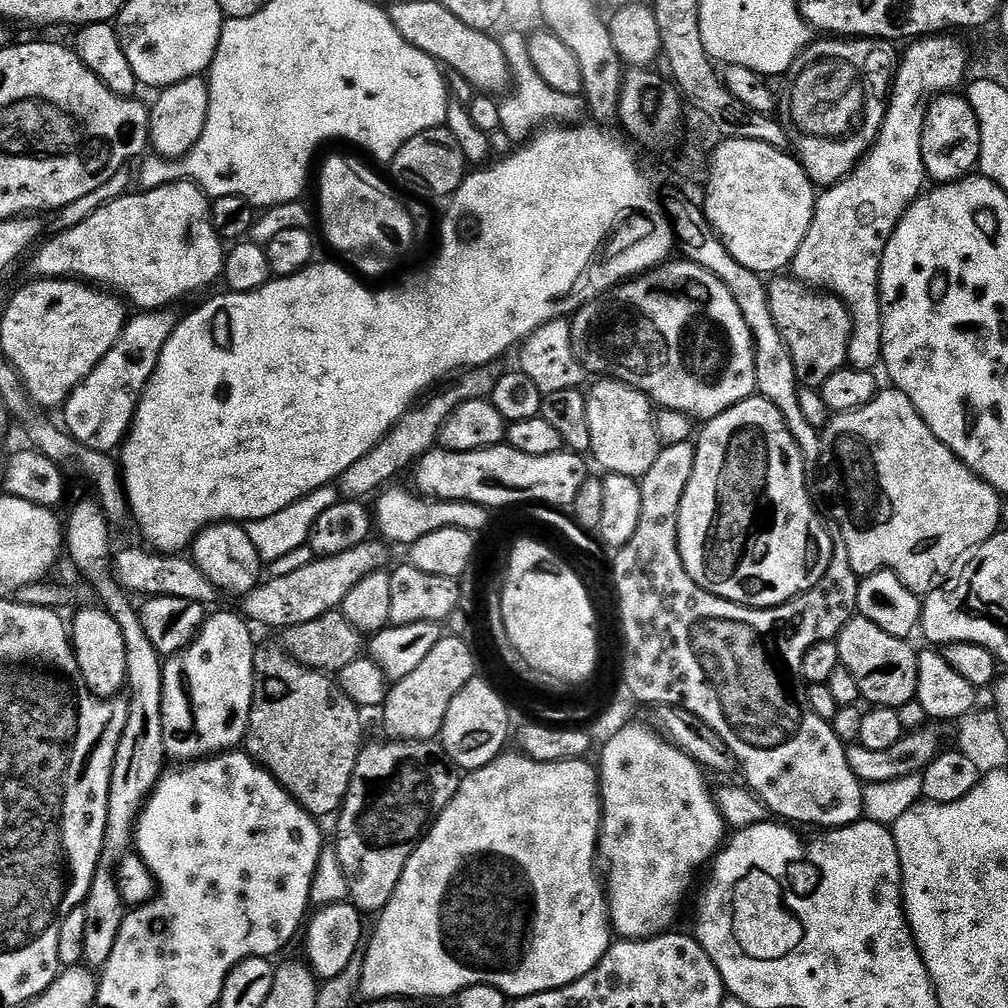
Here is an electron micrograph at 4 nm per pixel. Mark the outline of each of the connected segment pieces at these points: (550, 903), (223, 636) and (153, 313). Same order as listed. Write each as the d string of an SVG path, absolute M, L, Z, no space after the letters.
M519 751L510 752L497 756L494 762L486 766L471 769L461 779L452 801L440 811L440 815L432 821L428 831L416 844L414 854L406 862L406 870L402 870L402 878L390 902L384 907L384 911L379 913L377 920L380 921L373 932L371 929L362 952L358 992L359 995L364 995L365 1001L413 998L412 996L454 998L463 988L479 984L494 986L509 998L533 996L578 982L578 978L590 974L590 970L598 966L601 958L608 953L608 947L614 943L614 933L608 919L606 892L601 881L600 884L596 881L602 815L600 777L597 769L593 765L591 768L587 759L534 762L529 756L520 755Z
M216 612L212 616L211 613L205 619L204 627L196 633L196 639L184 651L167 657L163 665L162 734L165 753L171 759L173 756L176 760L184 760L180 762L199 762L245 743L256 681L254 654L257 645L252 644L251 630L249 621L243 615Z
M166 307L136 314L140 316L133 315L106 358L102 358L102 362L90 370L88 377L64 401L63 427L68 435L82 442L82 446L109 454L121 447L136 413L136 404L158 366L158 358L170 334L174 334L176 329L178 316L172 311L171 307Z

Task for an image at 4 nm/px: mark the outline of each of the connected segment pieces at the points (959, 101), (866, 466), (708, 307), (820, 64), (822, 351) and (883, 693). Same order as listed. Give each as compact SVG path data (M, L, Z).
M941 94L929 103L922 130L922 162L929 181L937 185L963 180L980 163L980 127L974 110L960 94Z
M888 386L886 390L877 391L875 398L866 406L862 406L853 412L842 412L833 415L828 421L828 425L822 430L821 435L821 456L818 465L818 473L814 476L814 492L817 497L824 496L824 504L828 507L828 512L832 515L832 520L836 523L835 527L842 534L842 539L846 541L846 554L850 554L850 566L856 571L857 577L863 578L873 576L875 572L893 572L900 581L906 585L911 592L915 592L917 596L923 598L929 592L941 587L944 575L948 572L948 567L955 562L956 559L967 557L969 553L980 547L996 535L1000 524L1000 500L1001 493L992 488L984 480L981 480L976 473L972 472L964 465L950 449L938 439L930 430L930 426L926 426L926 422L922 422L922 418L918 414L918 410L914 410L914 406L910 402L910 398L906 398L906 394L902 394L897 388Z
M665 262L631 280L625 280L624 283L617 284L615 288L605 292L604 295L597 296L596 299L581 306L580 311L575 313L570 320L572 348L581 364L589 369L596 368L597 373L595 375L597 377L621 380L622 383L629 384L631 388L637 388L642 394L646 394L653 405L678 410L689 418L707 422L714 419L718 414L730 410L738 402L748 400L756 392L756 371L754 370L756 350L752 347L752 335L746 326L746 318L742 318L742 310L738 310L738 302L734 302L728 287L702 266L687 262L672 263Z
M820 38L809 43L788 67L788 93L778 100L778 121L784 128L788 148L817 186L831 186L845 180L868 155L884 125L894 77L898 67L895 43L875 38Z
M780 274L775 277L773 284L767 285L768 301L770 302L770 314L774 314L774 326L778 326L778 334L782 334L782 342L790 350L790 358L794 362L797 385L805 389L818 390L839 368L848 364L848 343L852 337L852 315L848 312L843 300L837 296L825 294L801 280L788 274Z
M859 614L846 622L835 639L843 668L854 674L861 697L877 708L899 709L915 700L918 690L918 652L902 636L886 634L882 626L874 626L870 618Z

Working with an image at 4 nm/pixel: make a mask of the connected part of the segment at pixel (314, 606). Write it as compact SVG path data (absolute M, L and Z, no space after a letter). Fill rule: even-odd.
M370 538L354 546L354 550L313 558L306 566L293 570L291 574L265 579L256 585L256 589L243 597L243 615L253 625L261 624L264 628L277 630L302 626L302 622L314 622L314 618L322 618L322 614L337 611L343 605L346 594L350 594L350 590L354 590L354 586L358 586L362 578L387 569L388 551L390 548L387 543Z

